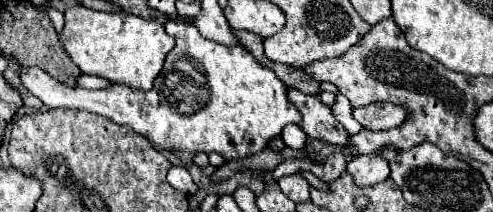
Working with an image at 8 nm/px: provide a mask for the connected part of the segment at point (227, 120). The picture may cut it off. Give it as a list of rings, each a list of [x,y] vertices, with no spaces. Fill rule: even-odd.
[[[167,21],[165,31],[175,37],[175,47],[167,55],[151,91],[125,85],[113,85],[101,91],[69,87],[35,67],[23,67],[21,81],[47,109],[67,107],[89,111],[127,125],[147,137],[155,147],[175,149],[185,167],[191,165],[189,155],[195,151],[215,151],[229,161],[253,155],[269,139],[281,135],[287,123],[299,123],[299,111],[287,99],[289,87],[275,73],[263,69],[245,47],[209,41],[189,23]]]

